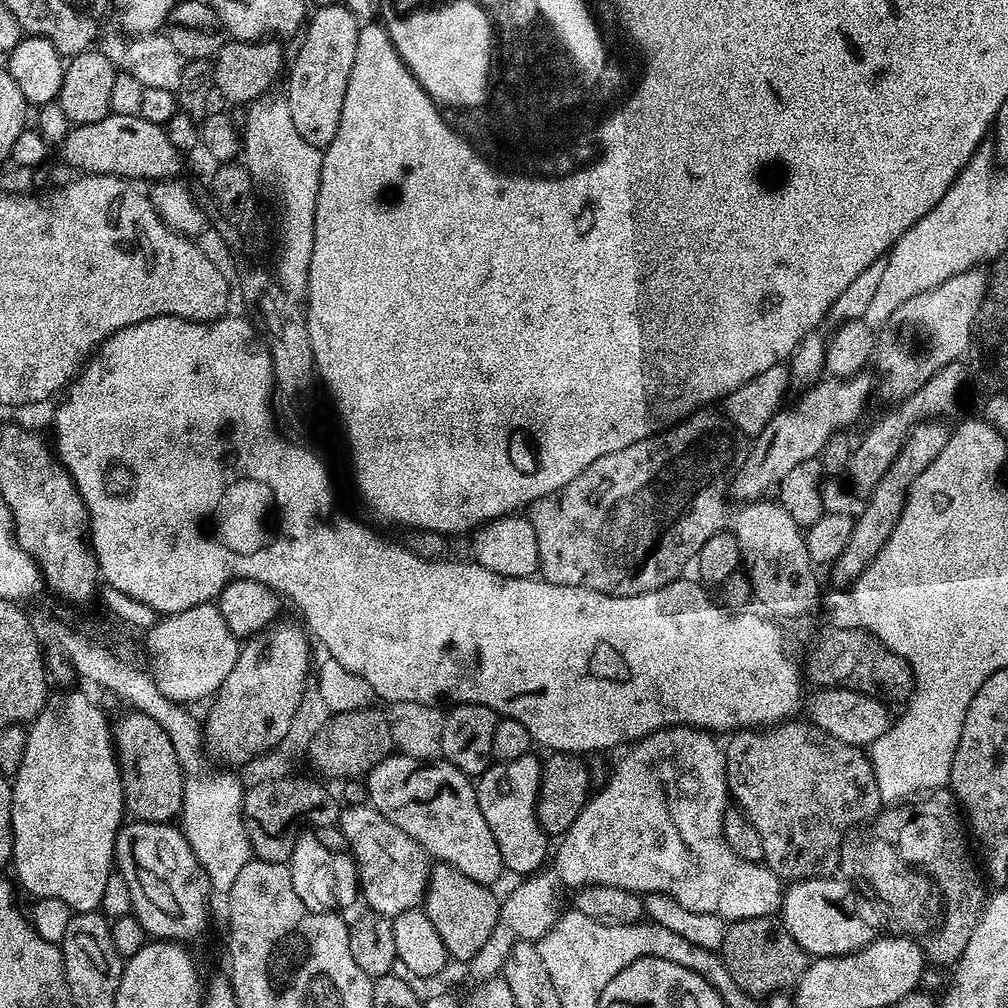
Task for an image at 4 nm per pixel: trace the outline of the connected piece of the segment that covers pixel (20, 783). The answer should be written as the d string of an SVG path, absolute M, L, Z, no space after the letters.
M60 690L58 694L49 695L47 704L31 721L26 738L26 754L22 754L22 766L18 766L16 775L11 781L12 789L12 859L11 867L16 867L15 879L20 879L19 887L32 895L32 898L45 900L46 898L58 898L66 902L66 906L73 913L97 911L102 902L102 890L106 890L106 882L114 872L114 857L116 854L116 836L126 820L124 807L124 791L120 781L120 766L116 762L116 749L112 747L112 724L104 717L104 712L84 692L70 692L72 690Z

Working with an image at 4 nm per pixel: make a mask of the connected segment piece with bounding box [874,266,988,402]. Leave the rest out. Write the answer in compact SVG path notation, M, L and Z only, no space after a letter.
M977 266L956 274L954 278L946 278L938 286L930 290L922 290L922 294L914 294L914 298L906 298L888 320L883 321L879 329L874 364L884 373L878 376L878 396L888 402L899 402L910 394L914 394L942 366L957 363L969 351L974 339L976 315L988 293L988 272Z

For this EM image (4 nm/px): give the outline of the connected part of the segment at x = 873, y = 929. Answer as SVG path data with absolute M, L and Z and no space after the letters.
M812 876L808 880L791 881L785 887L784 901L780 903L778 916L785 930L812 958L856 952L882 932L877 905L871 899L868 901L862 893L855 892L846 881L836 879Z

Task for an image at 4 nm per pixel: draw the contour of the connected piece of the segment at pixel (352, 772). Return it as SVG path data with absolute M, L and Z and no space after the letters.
M364 708L362 711L333 713L329 721L308 741L306 754L317 775L347 780L365 777L392 749L389 717L385 717L378 708Z

